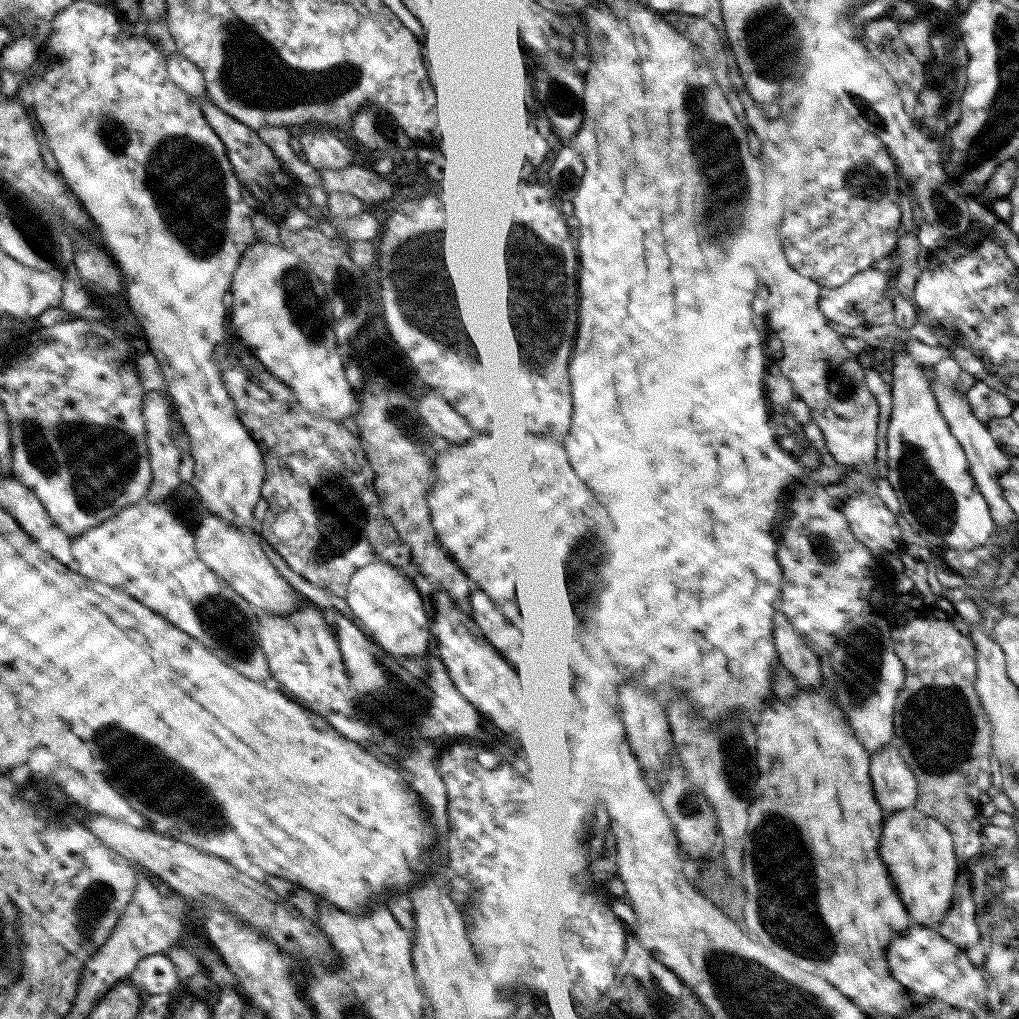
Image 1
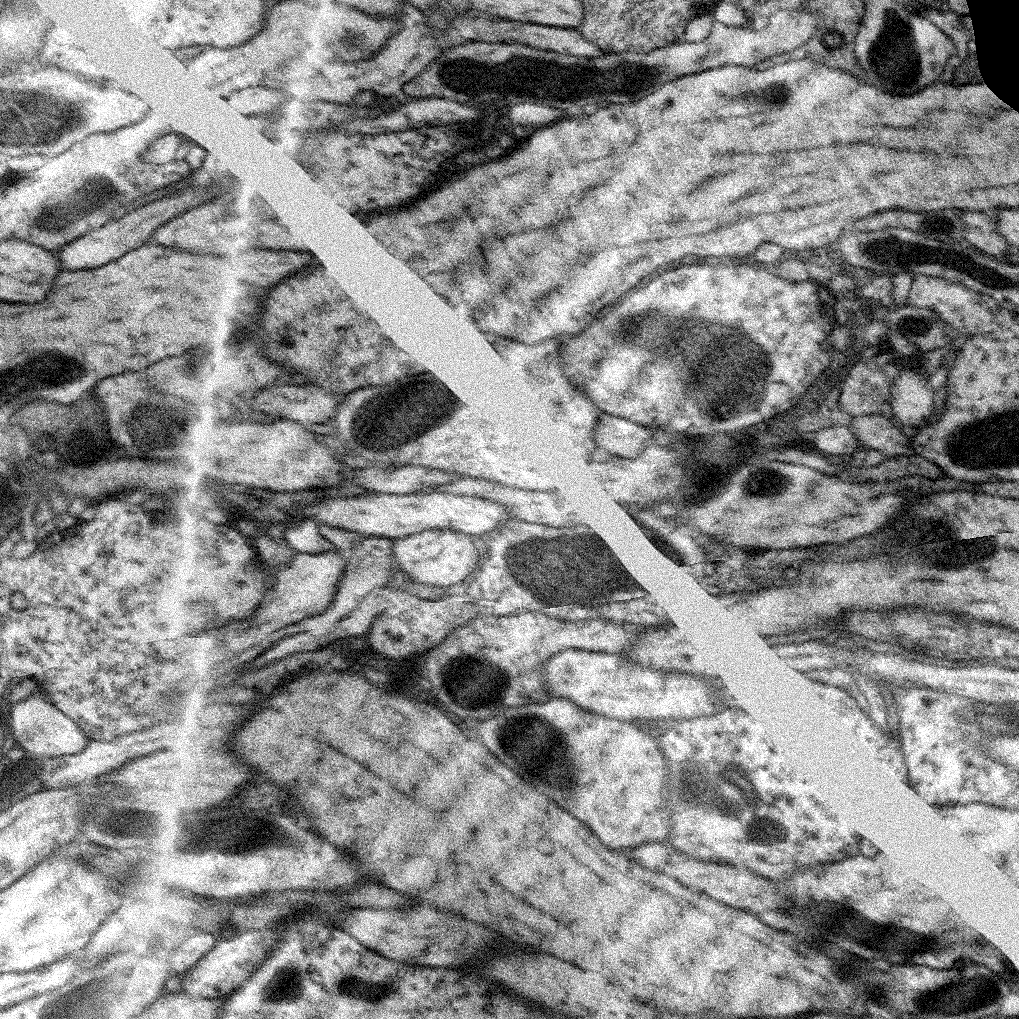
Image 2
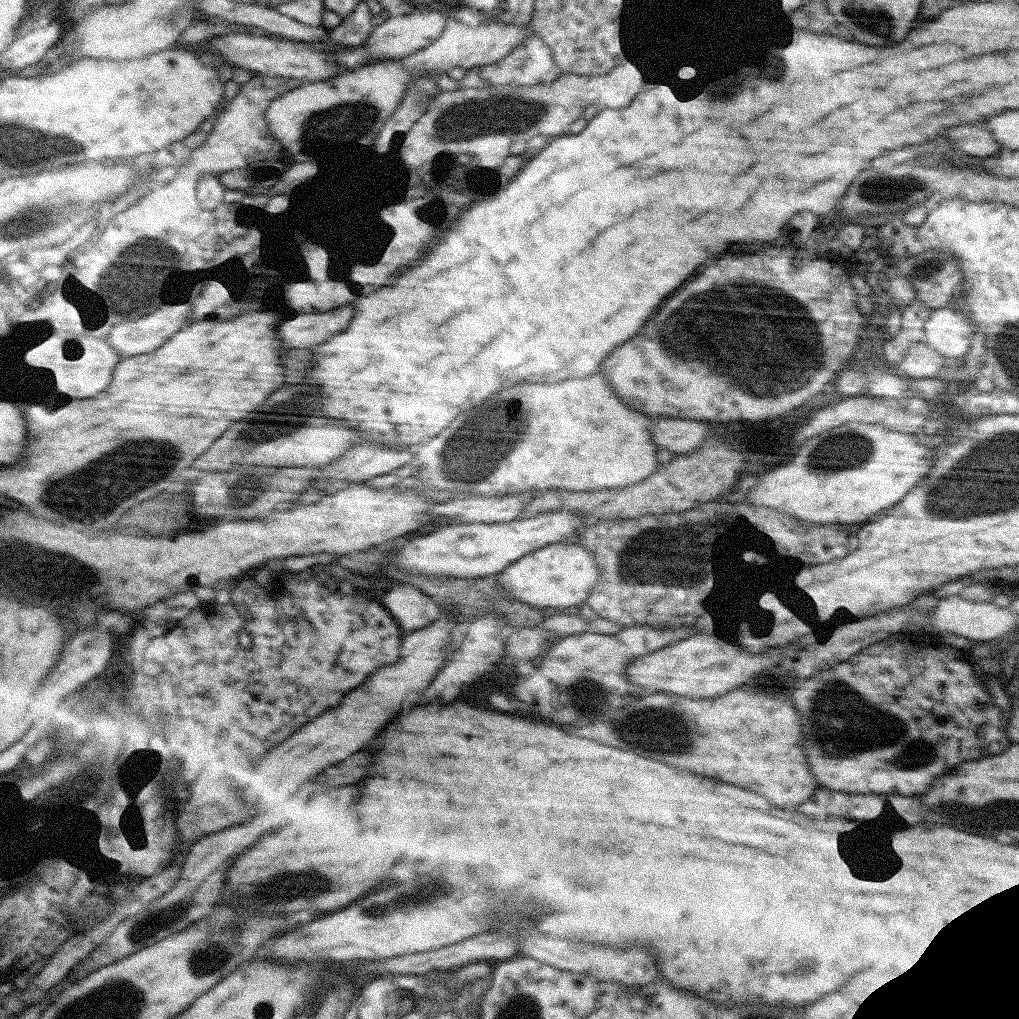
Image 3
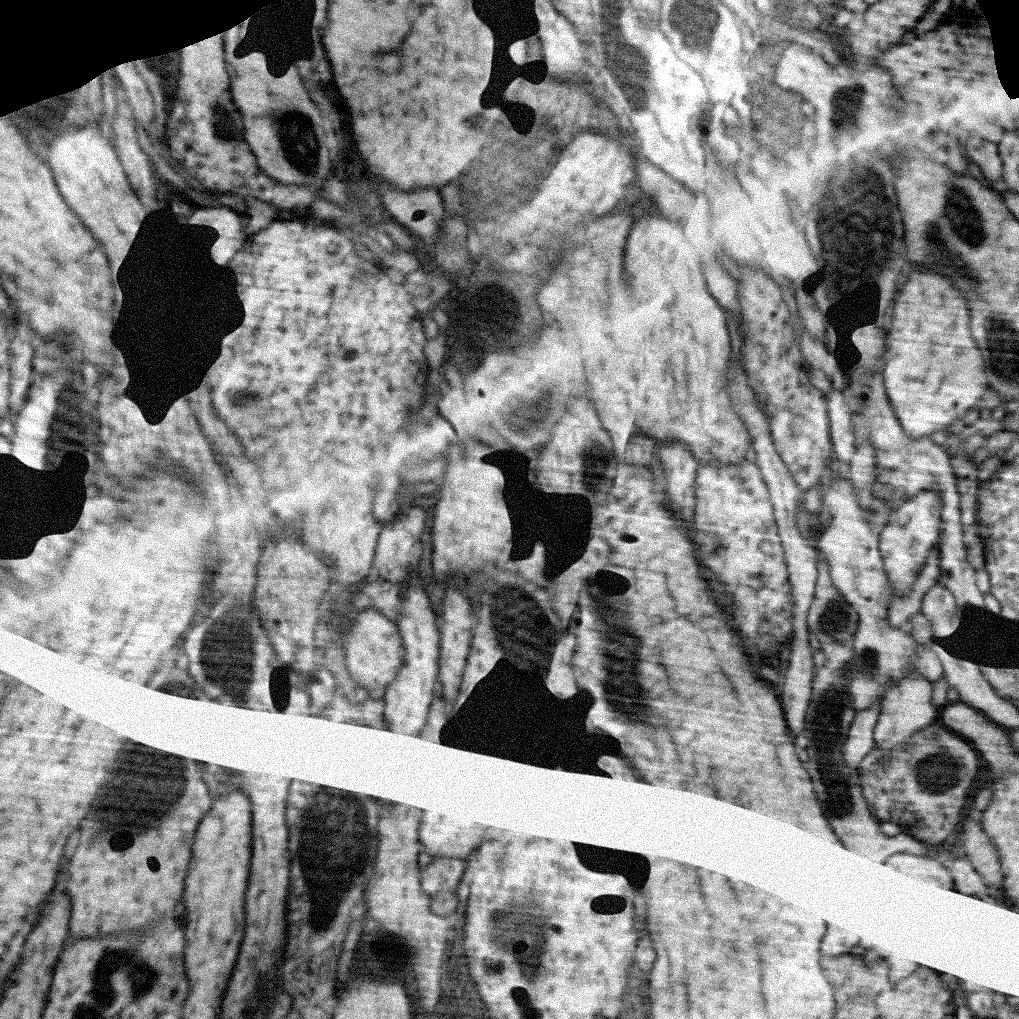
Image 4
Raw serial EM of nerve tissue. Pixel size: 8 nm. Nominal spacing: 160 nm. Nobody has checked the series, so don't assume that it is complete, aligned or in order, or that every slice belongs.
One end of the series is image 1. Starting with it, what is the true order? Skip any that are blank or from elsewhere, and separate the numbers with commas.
1, 3, 2, 4

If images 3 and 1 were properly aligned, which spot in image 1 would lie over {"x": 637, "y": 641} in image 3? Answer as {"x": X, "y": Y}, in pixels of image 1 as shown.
{"x": 285, "y": 566}

